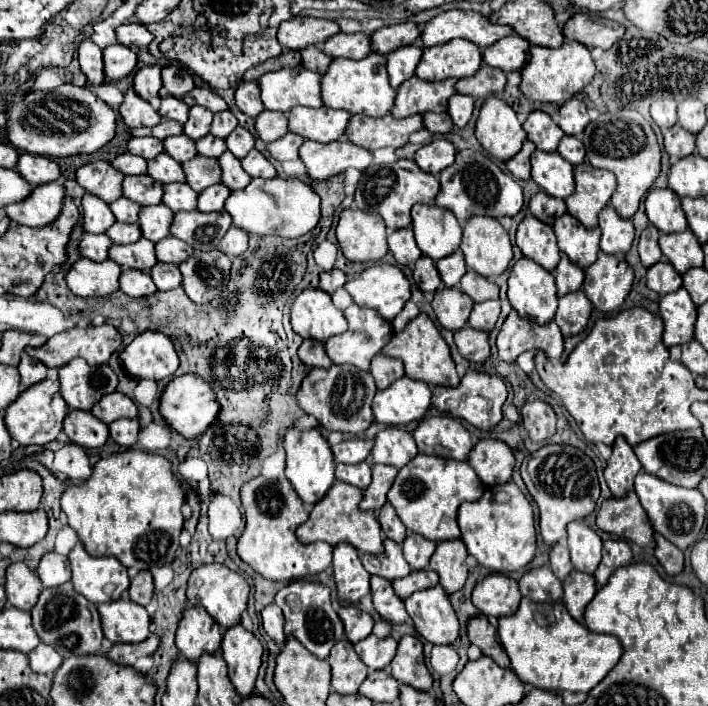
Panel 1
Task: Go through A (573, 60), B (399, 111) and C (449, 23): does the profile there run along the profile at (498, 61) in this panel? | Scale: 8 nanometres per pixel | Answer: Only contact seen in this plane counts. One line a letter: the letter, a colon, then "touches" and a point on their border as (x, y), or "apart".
A: touches (528, 58)
B: apart
C: touches (498, 39)

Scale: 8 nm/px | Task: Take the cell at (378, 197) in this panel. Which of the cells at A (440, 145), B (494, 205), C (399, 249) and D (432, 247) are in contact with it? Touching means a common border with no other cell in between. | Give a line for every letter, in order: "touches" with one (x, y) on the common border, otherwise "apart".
A: touches (423, 169)
B: touches (438, 191)
C: touches (400, 229)
D: touches (413, 206)

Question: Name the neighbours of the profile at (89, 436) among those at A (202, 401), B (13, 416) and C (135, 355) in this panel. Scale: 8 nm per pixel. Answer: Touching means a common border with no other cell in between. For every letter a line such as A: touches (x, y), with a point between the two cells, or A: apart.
A: apart
B: touches (64, 419)
C: apart

